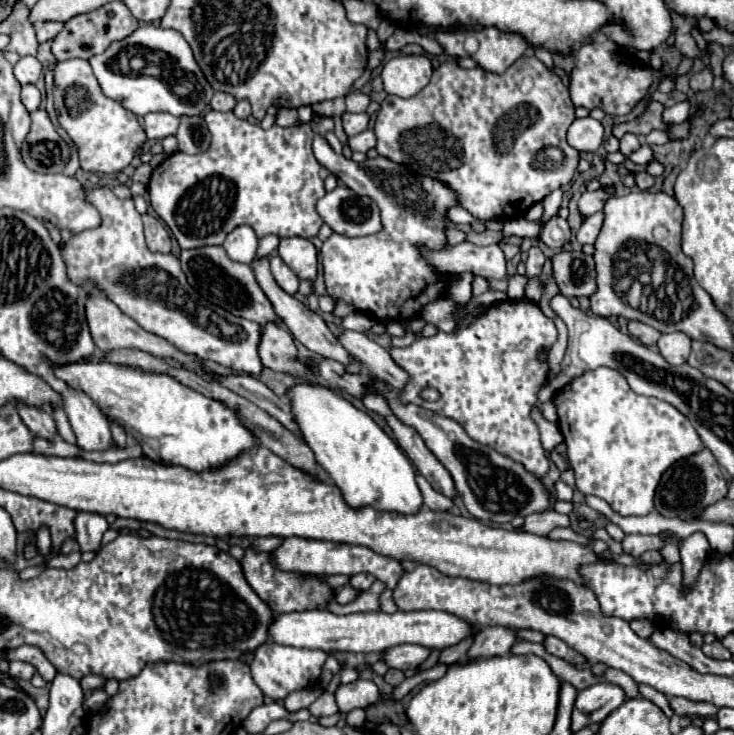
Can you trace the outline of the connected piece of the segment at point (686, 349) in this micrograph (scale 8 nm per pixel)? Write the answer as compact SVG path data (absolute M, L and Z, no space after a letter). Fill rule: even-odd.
M675 331L675 333L667 333L667 335L661 335L659 343L659 353L673 365L681 365L687 361L689 353L691 353L691 339L681 333L681 331Z

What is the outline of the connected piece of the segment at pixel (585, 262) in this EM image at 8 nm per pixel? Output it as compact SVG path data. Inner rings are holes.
M563 249L551 257L553 277L565 297L591 297L597 289L595 261L591 255Z

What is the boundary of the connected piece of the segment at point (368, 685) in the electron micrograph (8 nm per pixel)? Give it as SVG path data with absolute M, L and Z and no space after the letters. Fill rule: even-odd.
M357 679L349 685L339 685L335 691L335 701L341 713L349 713L355 707L369 707L379 699L379 689L373 681Z

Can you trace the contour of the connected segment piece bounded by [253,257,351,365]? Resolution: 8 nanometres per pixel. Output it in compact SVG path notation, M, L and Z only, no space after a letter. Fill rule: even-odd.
M265 257L263 261L253 261L253 273L255 273L255 277L257 277L259 287L263 289L263 293L265 293L265 295L269 297L269 301L273 303L273 309L275 309L277 317L285 323L285 327L291 331L291 335L293 335L295 339L299 339L309 351L313 351L313 353L317 353L317 355L321 355L321 357L341 361L343 365L351 363L351 355L341 347L339 339L331 333L331 329L327 327L327 323L325 323L317 313L309 311L301 301L297 301L293 295L285 293L285 291L275 283L275 279L273 279L273 275L271 275L271 271L269 271L269 259L267 259L267 257Z

